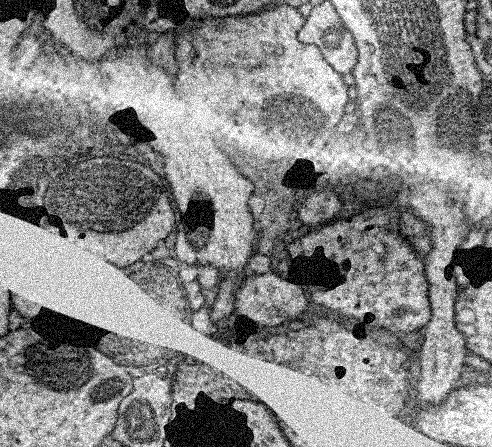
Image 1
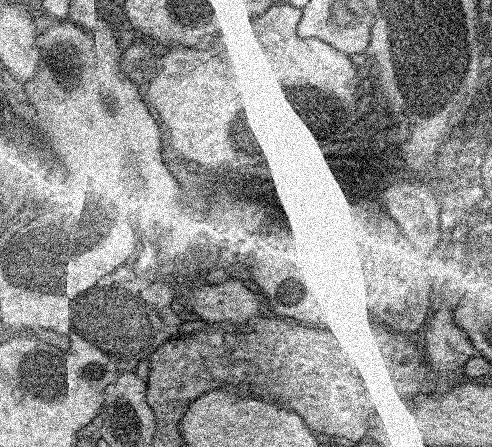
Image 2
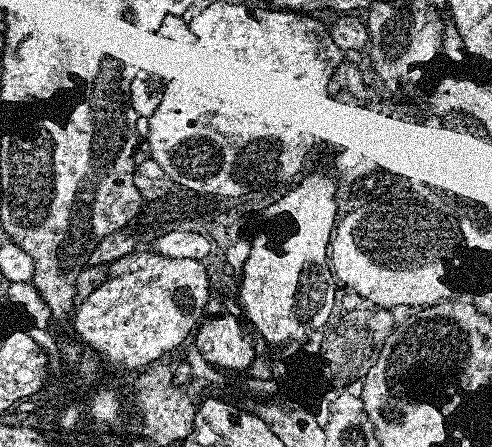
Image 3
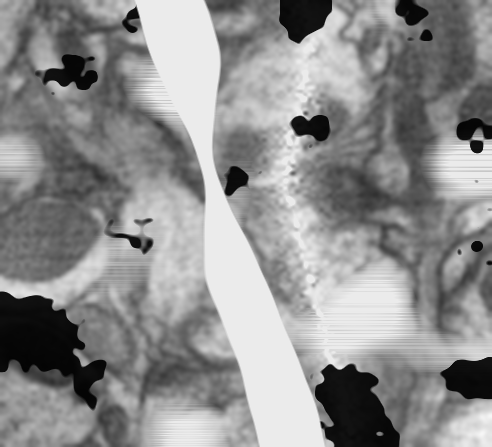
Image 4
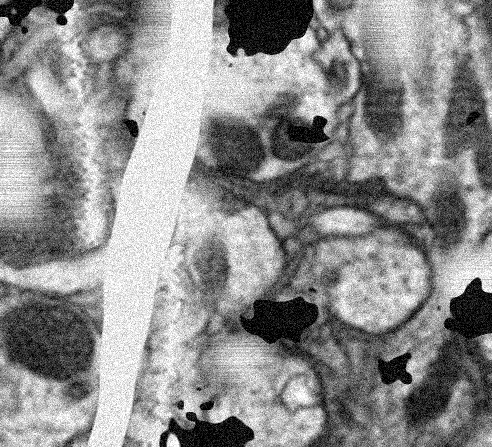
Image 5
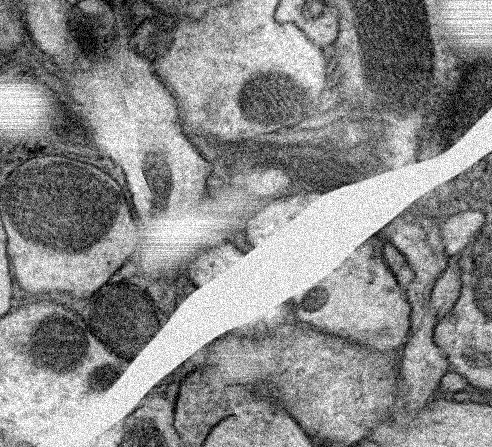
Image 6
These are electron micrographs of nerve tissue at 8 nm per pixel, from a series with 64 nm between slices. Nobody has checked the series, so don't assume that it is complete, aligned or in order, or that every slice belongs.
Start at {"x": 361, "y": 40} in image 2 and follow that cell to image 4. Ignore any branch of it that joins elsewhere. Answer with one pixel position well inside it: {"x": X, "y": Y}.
{"x": 374, "y": 40}

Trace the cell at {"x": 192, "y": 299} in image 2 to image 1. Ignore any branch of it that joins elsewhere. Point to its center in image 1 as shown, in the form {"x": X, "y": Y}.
{"x": 268, "y": 300}

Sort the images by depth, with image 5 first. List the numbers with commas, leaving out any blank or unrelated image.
5, 3, 4, 1, 6, 2

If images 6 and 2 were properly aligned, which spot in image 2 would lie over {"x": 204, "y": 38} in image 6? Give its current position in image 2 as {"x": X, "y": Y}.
{"x": 198, "y": 65}

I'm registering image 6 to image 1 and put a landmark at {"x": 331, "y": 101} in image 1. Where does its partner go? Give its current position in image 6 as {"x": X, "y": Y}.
{"x": 308, "y": 79}

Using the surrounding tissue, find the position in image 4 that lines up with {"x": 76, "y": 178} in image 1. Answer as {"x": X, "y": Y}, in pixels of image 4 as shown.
{"x": 14, "y": 218}

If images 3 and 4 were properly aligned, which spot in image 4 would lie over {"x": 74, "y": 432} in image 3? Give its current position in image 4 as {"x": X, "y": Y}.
{"x": 433, "y": 402}

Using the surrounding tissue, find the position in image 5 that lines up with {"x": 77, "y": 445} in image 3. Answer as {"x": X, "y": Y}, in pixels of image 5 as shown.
{"x": 444, "y": 415}

